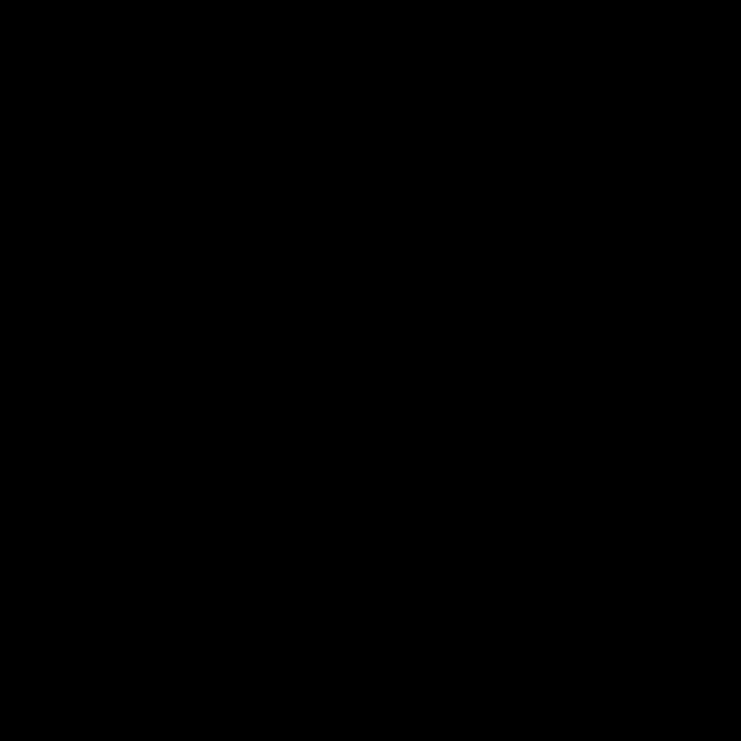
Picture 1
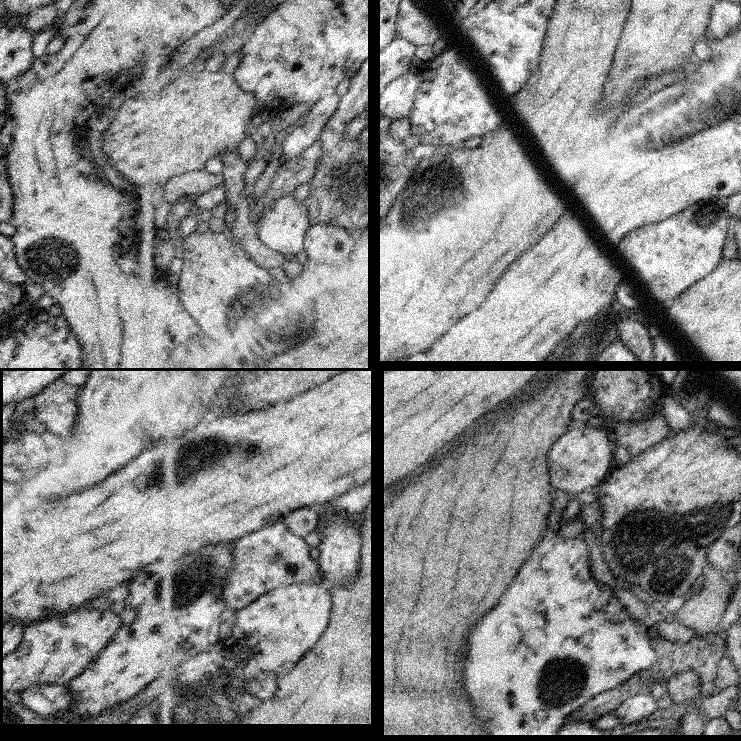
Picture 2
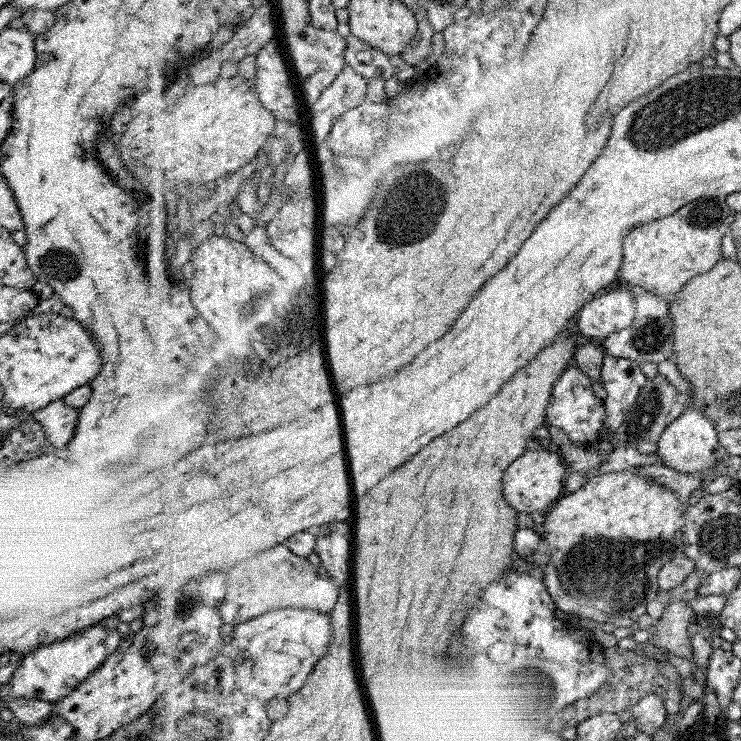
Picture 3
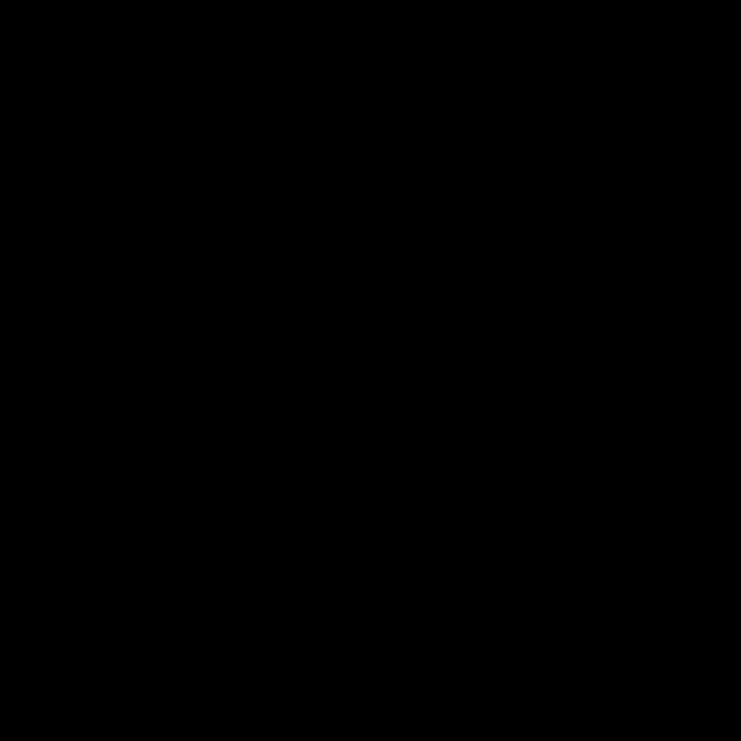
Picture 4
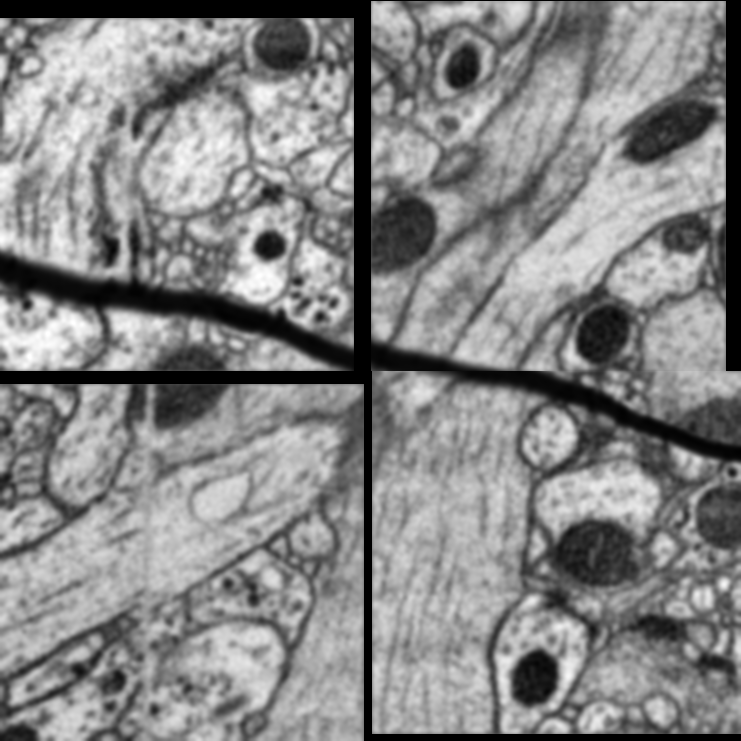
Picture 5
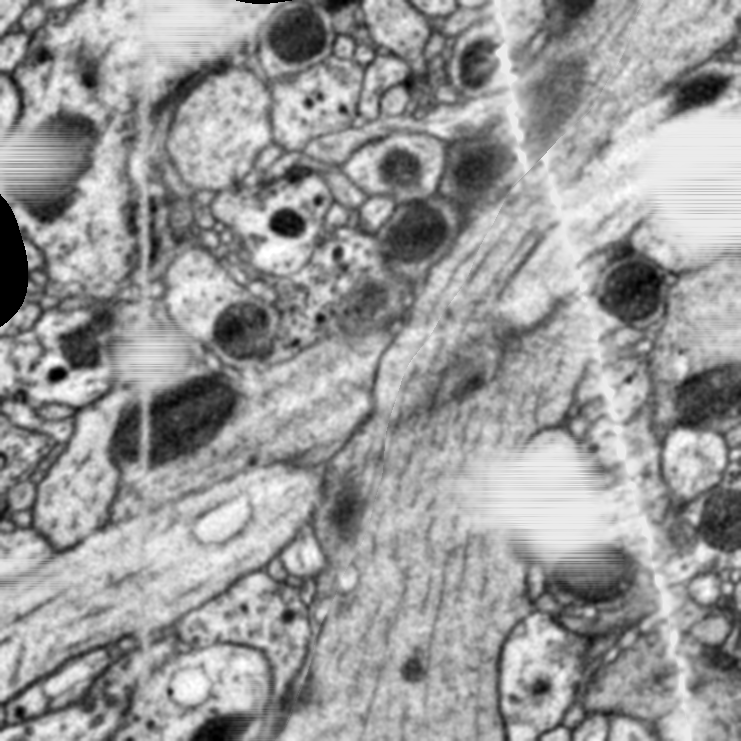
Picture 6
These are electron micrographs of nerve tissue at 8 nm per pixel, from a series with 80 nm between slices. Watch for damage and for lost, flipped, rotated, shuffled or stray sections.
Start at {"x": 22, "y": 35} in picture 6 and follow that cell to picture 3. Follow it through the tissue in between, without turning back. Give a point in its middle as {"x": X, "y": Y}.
{"x": 12, "y": 55}

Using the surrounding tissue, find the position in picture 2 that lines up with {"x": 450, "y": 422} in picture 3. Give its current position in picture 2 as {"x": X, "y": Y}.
{"x": 494, "y": 398}

